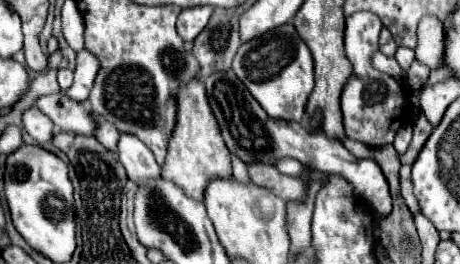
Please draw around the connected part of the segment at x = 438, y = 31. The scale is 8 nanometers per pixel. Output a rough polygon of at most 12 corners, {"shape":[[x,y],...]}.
{"shape":[[434,16],[418,24],[416,60],[444,64],[444,28]]}

